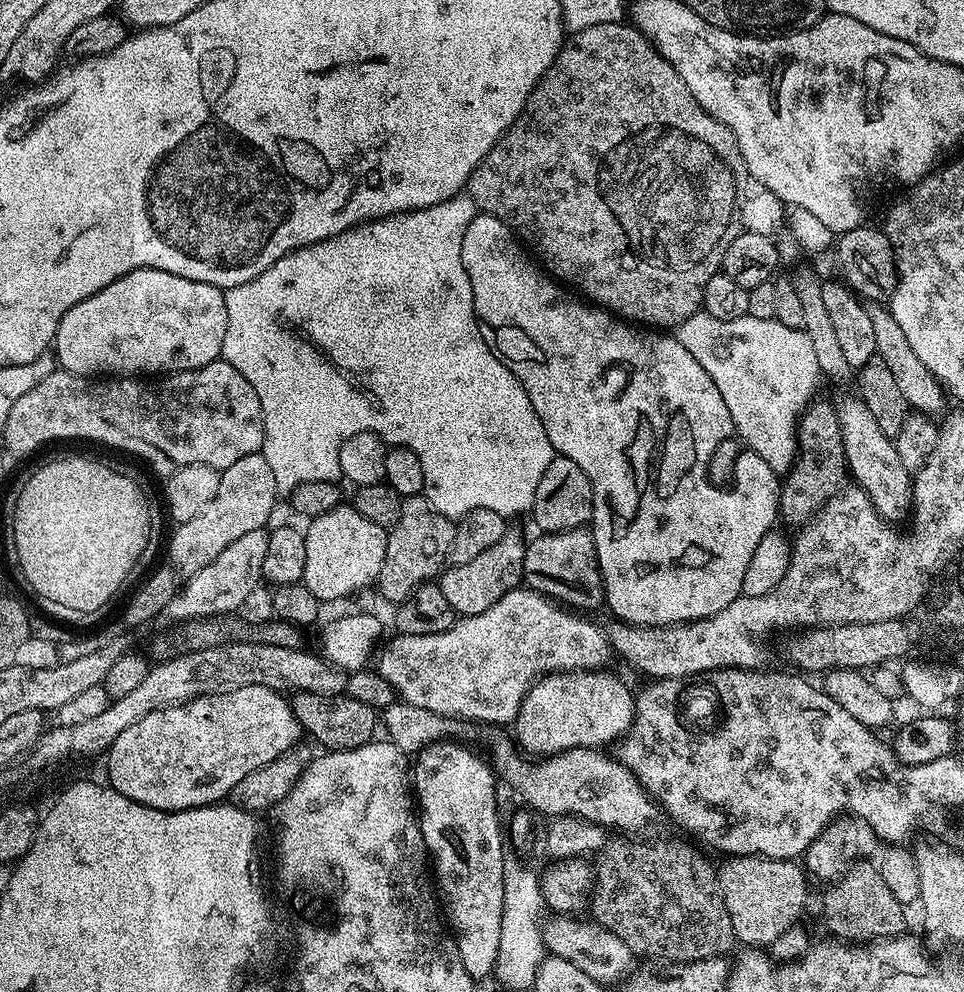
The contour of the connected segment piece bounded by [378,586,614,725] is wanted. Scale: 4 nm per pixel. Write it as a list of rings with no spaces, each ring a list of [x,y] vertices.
[[[521,586],[510,590],[502,598],[498,598],[498,602],[494,602],[494,606],[490,606],[490,610],[482,610],[482,614],[474,614],[473,616],[465,616],[457,619],[450,626],[450,630],[439,632],[438,634],[396,634],[396,637],[383,645],[382,651],[379,653],[380,665],[378,671],[382,678],[386,678],[386,682],[392,685],[392,691],[403,703],[410,706],[418,706],[422,710],[430,710],[439,716],[447,716],[449,720],[459,720],[467,722],[467,720],[481,720],[484,724],[508,724],[511,725],[515,721],[518,710],[522,706],[522,702],[526,698],[526,694],[534,687],[537,680],[550,675],[552,672],[595,672],[604,670],[609,667],[608,659],[614,656],[612,645],[608,642],[607,631],[603,627],[599,628],[590,620],[586,620],[585,615],[577,614],[575,611],[569,610],[567,607],[561,606],[557,601],[543,596],[540,592],[536,592],[533,588]]]

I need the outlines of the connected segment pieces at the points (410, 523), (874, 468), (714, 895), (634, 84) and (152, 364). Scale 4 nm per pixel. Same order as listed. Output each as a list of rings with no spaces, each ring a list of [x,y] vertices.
[[[423,495],[404,500],[398,522],[388,532],[386,558],[382,562],[382,574],[378,589],[392,606],[399,606],[416,593],[423,584],[435,581],[449,563],[456,524],[443,516]]]
[[[857,395],[837,399],[835,406],[842,426],[842,444],[848,459],[848,471],[855,487],[864,489],[870,502],[874,502],[874,510],[878,510],[883,520],[907,521],[912,510],[913,477],[906,466],[902,466],[902,458],[898,458],[895,439],[882,434],[882,426],[878,426],[874,414],[870,414],[870,410]]]
[[[616,838],[600,849],[594,860],[596,882],[590,901],[595,923],[618,934],[638,958],[660,958],[675,964],[710,957],[725,957],[736,944],[729,911],[722,900],[717,867],[694,846],[670,840],[655,850],[635,844],[632,838]]]
[[[628,22],[590,26],[581,32],[571,33],[565,39],[550,70],[546,70],[546,74],[536,83],[518,118],[492,147],[490,154],[482,158],[466,185],[467,195],[471,196],[477,209],[507,224],[537,257],[540,255],[544,259],[543,267],[557,281],[565,285],[573,284],[568,286],[591,303],[608,309],[612,315],[653,330],[674,330],[686,322],[686,318],[701,311],[706,282],[721,271],[730,242],[734,242],[742,230],[742,206],[749,191],[748,167],[742,158],[742,150],[738,150],[734,134],[709,112],[702,110],[694,94],[690,94],[686,82],[678,78],[678,70],[674,70],[674,66],[670,66],[670,62],[658,54],[656,47],[642,35],[639,28]]]
[[[136,268],[62,314],[54,341],[55,363],[65,372],[93,378],[108,378],[113,374],[136,378],[141,374],[171,374],[206,366],[221,359],[222,342],[226,342],[224,294],[225,289],[218,286],[194,282],[166,270]]]

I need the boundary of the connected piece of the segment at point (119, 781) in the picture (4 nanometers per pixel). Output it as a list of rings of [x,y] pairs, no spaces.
[[[261,684],[238,686],[227,692],[199,696],[178,706],[154,710],[154,714],[146,714],[146,718],[138,718],[138,722],[122,730],[108,748],[107,783],[118,790],[118,794],[163,812],[206,808],[231,797],[234,786],[238,786],[246,774],[258,770],[258,766],[266,766],[266,762],[274,762],[274,758],[286,750],[297,747],[301,743],[300,736],[302,729],[298,718],[292,713],[291,703],[281,693]]]

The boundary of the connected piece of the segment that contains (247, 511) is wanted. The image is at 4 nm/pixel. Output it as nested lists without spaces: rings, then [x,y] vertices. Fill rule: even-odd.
[[[260,452],[246,454],[246,458],[238,458],[234,466],[220,472],[218,494],[214,494],[210,506],[206,506],[202,514],[190,518],[190,522],[175,525],[176,533],[172,536],[172,556],[177,560],[175,563],[181,569],[184,567],[188,574],[202,570],[236,538],[249,533],[250,530],[265,527],[276,508],[276,499],[278,493],[270,462],[266,462]]]

